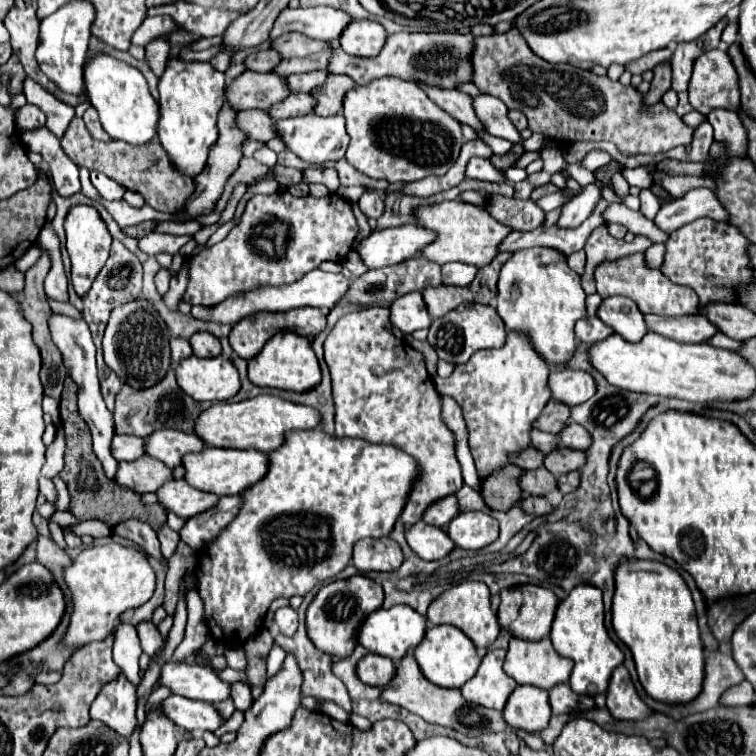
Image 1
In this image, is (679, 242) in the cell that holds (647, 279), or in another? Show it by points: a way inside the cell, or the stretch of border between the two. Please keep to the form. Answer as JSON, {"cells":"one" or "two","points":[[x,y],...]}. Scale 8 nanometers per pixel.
{"cells":"two","points":[[661,270],[672,282],[690,286],[696,292],[699,304]]}

